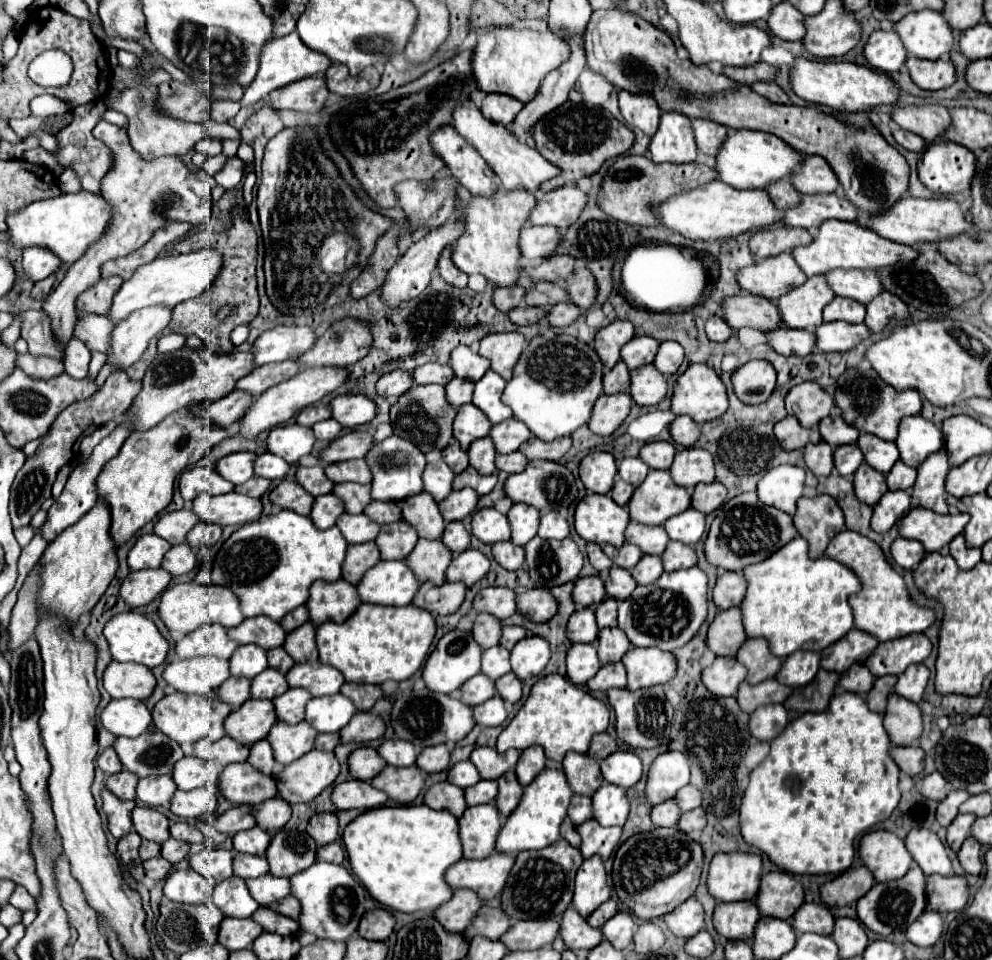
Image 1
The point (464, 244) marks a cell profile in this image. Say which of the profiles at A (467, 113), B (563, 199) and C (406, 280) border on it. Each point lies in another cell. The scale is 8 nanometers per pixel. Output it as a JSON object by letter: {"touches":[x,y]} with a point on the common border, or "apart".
{"A":{"touches":[518,188]},"B":{"touches":[532,210]},"C":{"touches":[461,232]}}

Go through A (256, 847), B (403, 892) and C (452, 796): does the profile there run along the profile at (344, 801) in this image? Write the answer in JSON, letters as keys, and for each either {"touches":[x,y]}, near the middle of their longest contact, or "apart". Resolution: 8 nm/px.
{"A":"apart","B":{"touches":[374,807]},"C":"apart"}

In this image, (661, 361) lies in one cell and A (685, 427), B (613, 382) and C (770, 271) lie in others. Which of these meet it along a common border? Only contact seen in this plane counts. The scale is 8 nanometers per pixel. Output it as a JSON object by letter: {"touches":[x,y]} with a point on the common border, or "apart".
{"A":"apart","B":"apart","C":"apart"}

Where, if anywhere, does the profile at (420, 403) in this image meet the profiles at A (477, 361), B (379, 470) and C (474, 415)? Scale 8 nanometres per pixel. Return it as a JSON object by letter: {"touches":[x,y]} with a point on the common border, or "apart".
{"A":"apart","B":{"touches":[411,443]},"C":{"touches":[452,423]}}

